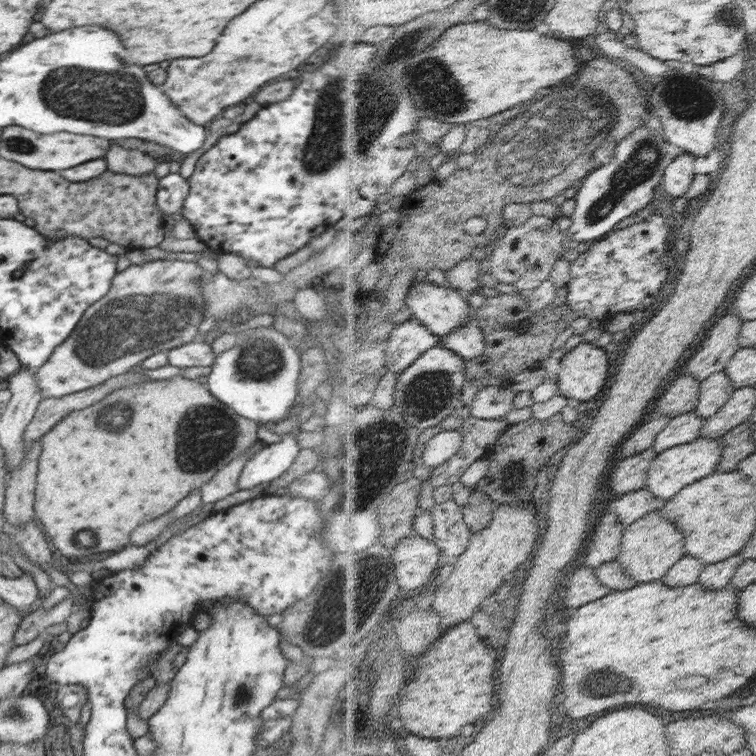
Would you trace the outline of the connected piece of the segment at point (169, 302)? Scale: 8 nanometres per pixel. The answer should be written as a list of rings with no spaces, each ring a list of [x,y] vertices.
[[[154,255],[142,264],[132,264],[117,272],[110,290],[82,315],[72,335],[56,348],[49,360],[36,372],[38,390],[42,399],[76,393],[106,380],[122,375],[140,366],[146,358],[162,350],[178,348],[194,341],[204,328],[204,298],[199,292],[199,282],[204,270],[198,263],[176,259],[161,259]]]

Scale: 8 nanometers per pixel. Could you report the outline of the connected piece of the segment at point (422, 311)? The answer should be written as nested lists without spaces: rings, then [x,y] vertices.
[[[421,277],[420,281],[412,285],[406,296],[406,303],[413,316],[444,339],[452,331],[464,328],[476,311],[463,292],[451,284],[438,286]]]

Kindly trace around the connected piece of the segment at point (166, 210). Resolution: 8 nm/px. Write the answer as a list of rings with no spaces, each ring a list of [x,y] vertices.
[[[168,173],[159,179],[156,193],[156,204],[166,216],[182,210],[184,201],[189,195],[189,181],[180,173]]]

